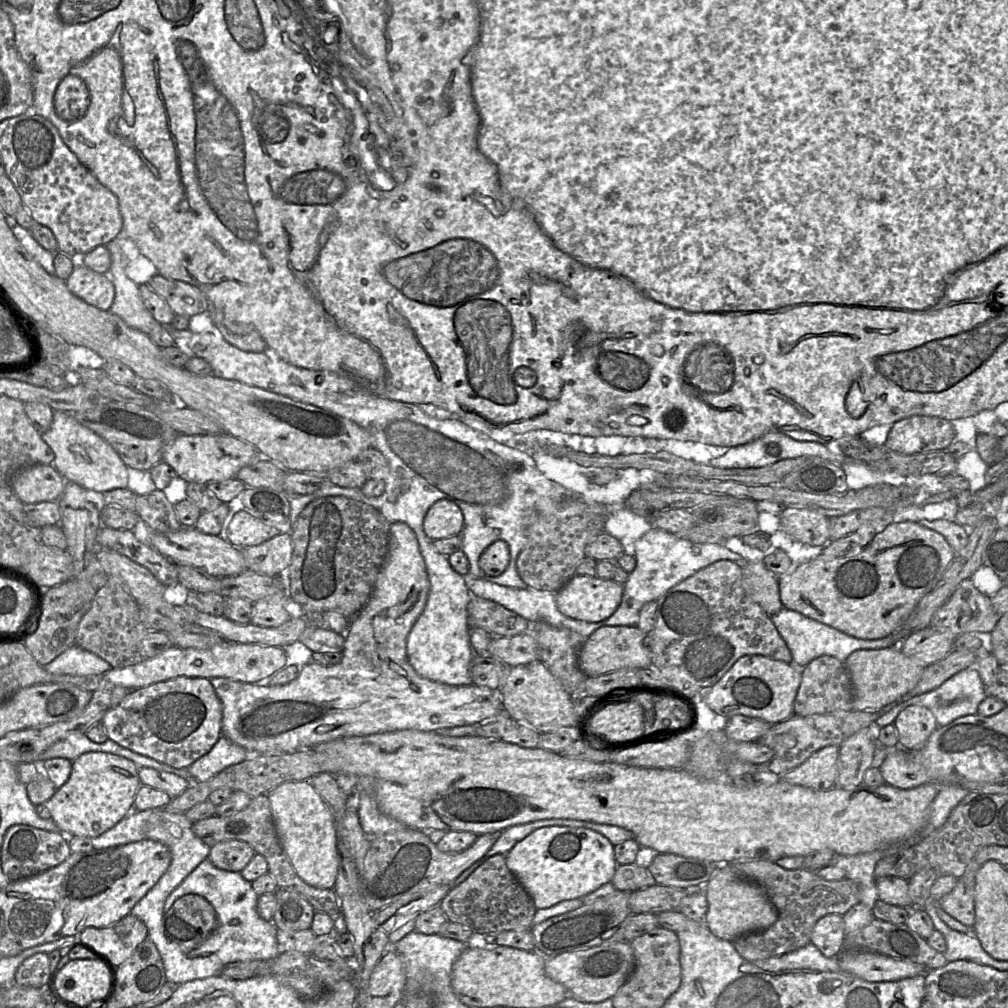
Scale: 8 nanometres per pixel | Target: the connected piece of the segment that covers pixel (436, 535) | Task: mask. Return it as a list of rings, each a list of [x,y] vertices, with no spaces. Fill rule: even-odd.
[[[440,499],[427,511],[423,529],[433,541],[460,535],[464,529],[462,510],[451,500]]]

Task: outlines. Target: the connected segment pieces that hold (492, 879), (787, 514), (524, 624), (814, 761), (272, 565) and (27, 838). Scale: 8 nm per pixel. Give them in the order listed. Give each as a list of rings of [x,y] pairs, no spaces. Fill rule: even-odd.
[[[494,855],[464,882],[454,885],[439,904],[448,921],[470,928],[474,934],[490,935],[533,926],[537,908],[528,892],[506,865],[505,855]]]
[[[783,507],[780,527],[791,538],[823,548],[830,541],[829,518],[805,507]]]
[[[472,596],[467,606],[471,628],[483,628],[493,637],[510,637],[528,630],[530,621],[492,600]]]
[[[837,745],[825,746],[779,777],[813,789],[830,789],[837,782],[839,748]]]
[[[280,534],[242,551],[249,571],[269,576],[278,575],[287,570],[292,560],[291,534]]]
[[[26,824],[11,826],[6,832],[1,848],[1,867],[10,881],[28,878],[49,870],[71,854],[69,838],[63,833],[50,832]]]

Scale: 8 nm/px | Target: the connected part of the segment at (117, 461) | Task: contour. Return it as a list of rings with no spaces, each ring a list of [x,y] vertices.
[[[54,411],[52,424],[41,437],[54,452],[53,466],[66,481],[101,493],[127,488],[127,465],[105,440],[78,422],[71,413]]]

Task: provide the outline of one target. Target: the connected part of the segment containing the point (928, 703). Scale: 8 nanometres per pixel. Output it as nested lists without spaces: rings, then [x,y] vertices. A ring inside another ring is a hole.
[[[968,667],[951,676],[936,689],[923,694],[909,695],[885,709],[875,721],[875,730],[893,724],[899,713],[910,705],[928,708],[936,717],[938,726],[945,726],[959,717],[978,714],[978,706],[987,696],[989,695],[987,695],[986,686],[982,682],[977,668]]]

